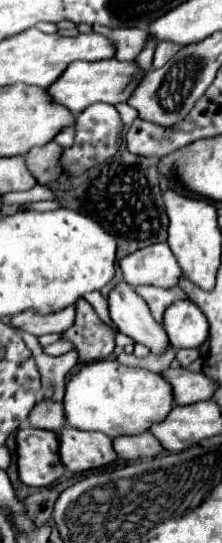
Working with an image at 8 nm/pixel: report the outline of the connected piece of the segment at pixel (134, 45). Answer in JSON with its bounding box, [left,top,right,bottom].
[93,25,147,61]

